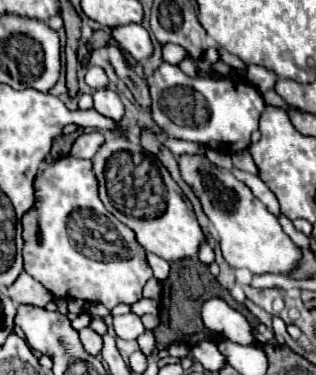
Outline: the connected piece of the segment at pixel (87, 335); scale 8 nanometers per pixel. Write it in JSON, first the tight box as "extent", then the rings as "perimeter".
{"extent":[80,327,102,355],"perimeter":[[[86,327],[86,329],[82,329],[80,331],[80,341],[82,341],[82,345],[84,345],[84,349],[90,353],[90,355],[98,355],[100,353],[100,349],[102,349],[102,337],[98,335],[98,333],[94,333],[90,327]]]}

